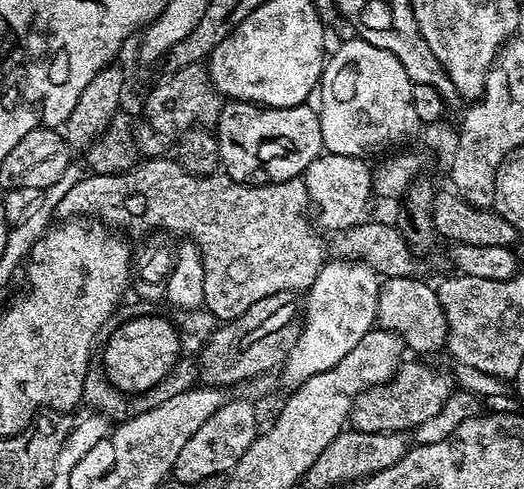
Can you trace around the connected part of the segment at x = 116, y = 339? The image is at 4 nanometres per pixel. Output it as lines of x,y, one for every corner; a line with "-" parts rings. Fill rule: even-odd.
162,314
128,320
109,336
104,346
106,349
100,353
100,359
106,371
106,377
110,379
112,386
116,386
121,392
131,394
146,391
149,387
159,384
165,376
171,375
175,371
174,363
177,362
178,356
180,357
178,329
175,328
173,319
165,320

